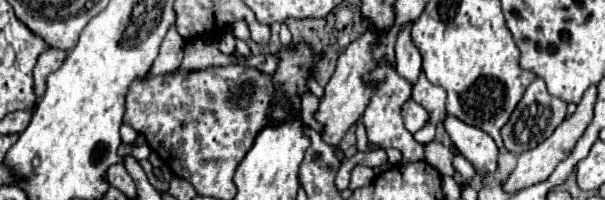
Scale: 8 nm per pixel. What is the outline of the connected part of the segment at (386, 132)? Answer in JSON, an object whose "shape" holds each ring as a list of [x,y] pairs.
{"shape":[[[381,62],[371,76],[367,76],[367,80],[377,80],[381,82],[377,92],[373,94],[365,114],[363,114],[363,124],[367,128],[367,136],[369,136],[369,142],[375,146],[375,148],[396,148],[400,150],[403,158],[402,163],[408,164],[411,162],[421,162],[425,160],[425,148],[423,144],[419,144],[413,134],[403,126],[403,116],[401,116],[401,106],[403,102],[411,96],[411,84],[407,80],[403,80],[395,68],[391,68],[387,62]]]}

